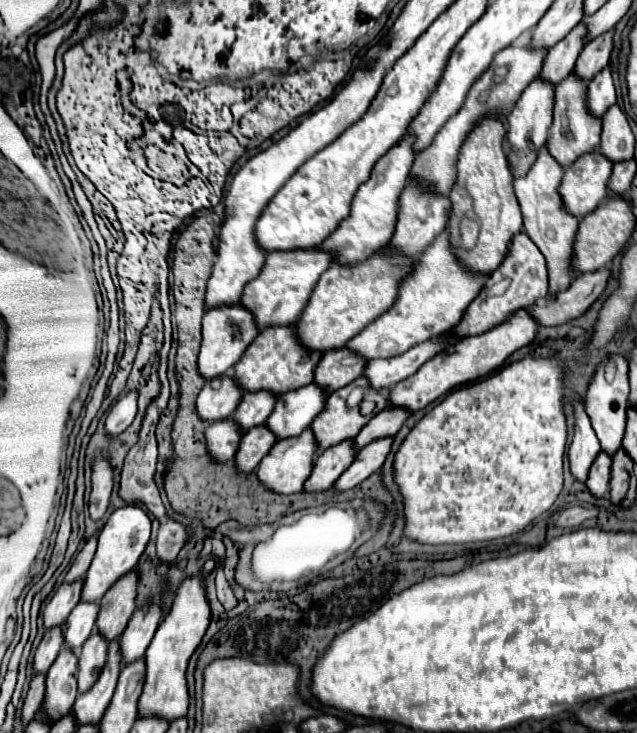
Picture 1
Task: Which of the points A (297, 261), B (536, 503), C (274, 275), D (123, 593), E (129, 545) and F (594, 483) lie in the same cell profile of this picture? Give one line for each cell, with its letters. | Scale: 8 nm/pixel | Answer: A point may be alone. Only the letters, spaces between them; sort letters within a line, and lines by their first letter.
A C
B
D
E
F

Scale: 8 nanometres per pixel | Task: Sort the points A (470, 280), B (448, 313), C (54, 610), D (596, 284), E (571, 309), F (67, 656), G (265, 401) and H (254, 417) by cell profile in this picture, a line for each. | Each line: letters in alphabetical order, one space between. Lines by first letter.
A B
C
D E
F
G H

